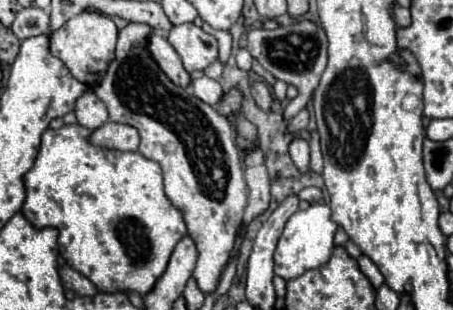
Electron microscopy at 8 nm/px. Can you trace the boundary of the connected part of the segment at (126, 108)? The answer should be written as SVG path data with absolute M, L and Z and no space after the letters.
M129 22L123 30L119 30L115 60L109 64L107 76L95 88L95 94L105 102L111 122L129 124L139 130L141 136L139 152L147 160L153 160L161 166L165 194L171 200L171 204L183 214L189 236L197 246L197 266L193 278L197 280L197 286L203 294L213 294L231 258L235 232L243 222L243 210L247 206L247 184L243 178L241 154L235 146L229 120L217 116L217 110L213 106L201 102L187 88L177 88L165 76L165 72L159 68L159 64L153 60L149 52L151 34L153 28L149 24L137 24L137 22Z

